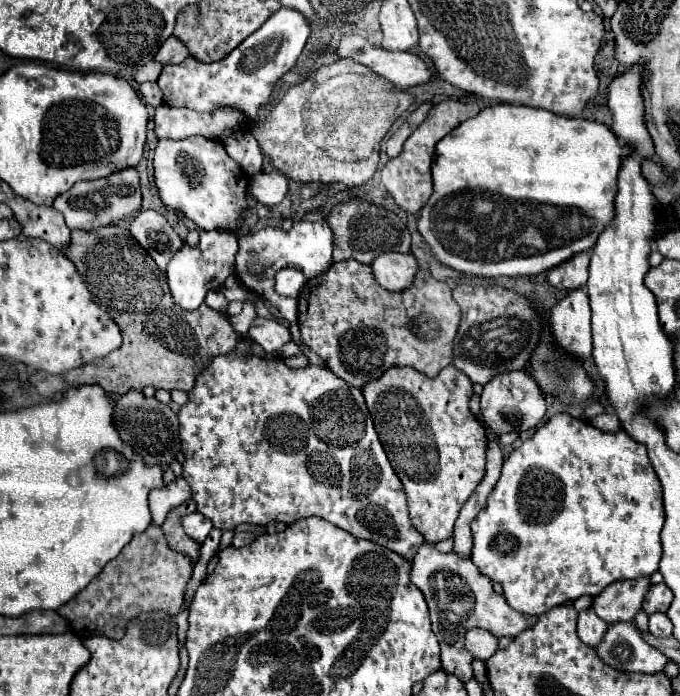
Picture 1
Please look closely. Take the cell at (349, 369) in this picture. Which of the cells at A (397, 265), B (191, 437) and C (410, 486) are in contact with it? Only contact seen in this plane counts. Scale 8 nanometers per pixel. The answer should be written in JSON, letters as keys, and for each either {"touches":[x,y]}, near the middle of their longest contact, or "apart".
{"A":{"touches":[386,288]},"B":{"touches":[341,378]},"C":{"touches":[407,366]}}

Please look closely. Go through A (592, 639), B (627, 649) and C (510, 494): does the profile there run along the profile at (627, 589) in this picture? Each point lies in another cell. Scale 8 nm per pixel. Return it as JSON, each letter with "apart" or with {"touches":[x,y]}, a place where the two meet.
{"A":{"touches":[599,616]},"B":{"touches":[620,622]},"C":{"touches":[620,580]}}

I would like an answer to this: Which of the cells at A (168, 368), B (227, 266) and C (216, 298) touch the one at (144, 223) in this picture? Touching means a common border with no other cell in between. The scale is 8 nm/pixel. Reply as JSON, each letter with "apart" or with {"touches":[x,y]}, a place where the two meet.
{"A":{"touches":[144,249]},"B":{"touches":[171,257]},"C":"apart"}

